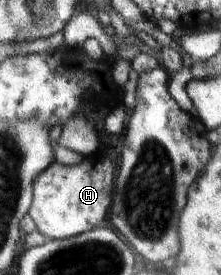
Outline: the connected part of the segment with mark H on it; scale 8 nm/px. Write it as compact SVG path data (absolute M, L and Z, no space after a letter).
M89 156L71 166L55 161L35 177L28 215L34 220L36 229L53 240L74 237L103 226L112 203L114 178L115 163L107 156L103 156L103 160Z

